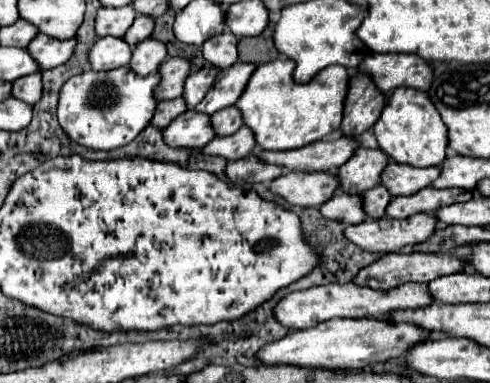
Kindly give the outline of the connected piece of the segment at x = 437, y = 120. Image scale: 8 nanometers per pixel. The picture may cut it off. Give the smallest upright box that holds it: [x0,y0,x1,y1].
[372,87,446,167]

